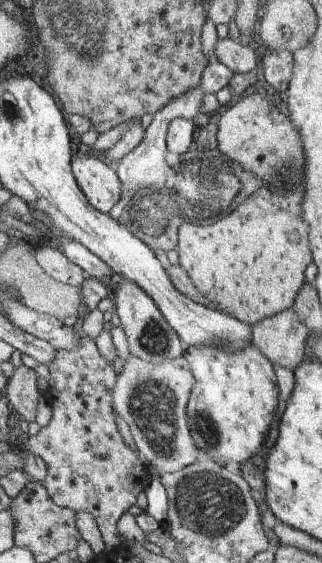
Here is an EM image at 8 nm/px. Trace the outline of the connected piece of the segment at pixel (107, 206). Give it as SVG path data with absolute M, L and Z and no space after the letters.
M95 157L74 158L70 160L73 175L89 203L100 212L109 214L110 209L120 200L122 185L116 171Z

